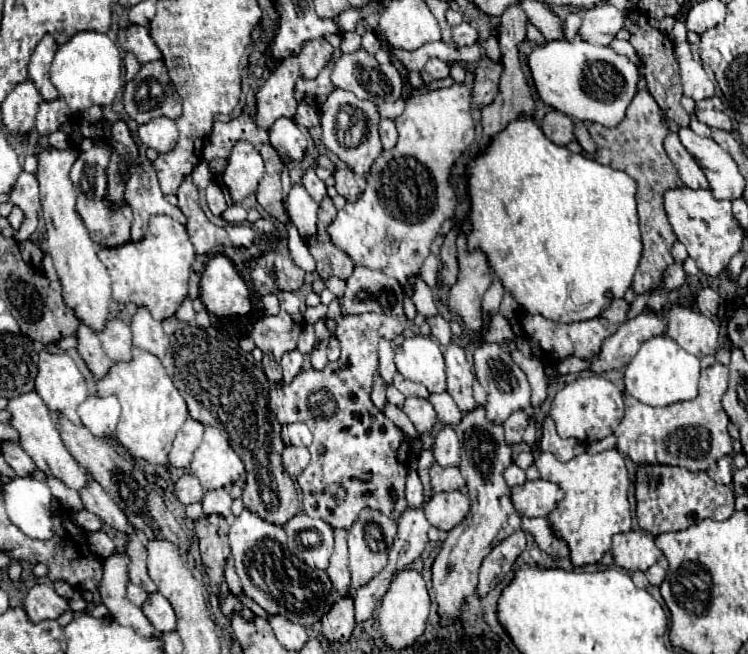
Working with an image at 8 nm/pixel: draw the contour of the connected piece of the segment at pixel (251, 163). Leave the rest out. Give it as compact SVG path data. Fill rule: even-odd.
M238 142L232 148L226 172L218 178L220 186L226 186L232 200L238 202L246 196L252 196L258 188L258 182L264 172L262 156L248 142Z

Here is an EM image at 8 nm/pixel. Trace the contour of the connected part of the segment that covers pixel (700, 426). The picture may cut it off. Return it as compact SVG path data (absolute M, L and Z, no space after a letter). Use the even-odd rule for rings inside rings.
M714 364L702 370L698 396L690 402L670 404L666 408L652 408L624 392L626 414L614 432L618 450L630 456L636 464L670 464L684 466L692 472L708 470L718 458L732 452L732 438L728 436L728 416L722 410L722 396L728 390L728 368Z

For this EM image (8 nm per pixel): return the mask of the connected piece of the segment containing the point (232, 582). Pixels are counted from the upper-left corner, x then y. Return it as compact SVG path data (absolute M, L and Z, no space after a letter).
M228 558L228 562L226 562L226 582L228 582L228 586L230 586L230 590L232 590L234 594L242 592L240 578L238 578L238 574L236 574L236 570L234 570L234 560L232 560L232 558Z

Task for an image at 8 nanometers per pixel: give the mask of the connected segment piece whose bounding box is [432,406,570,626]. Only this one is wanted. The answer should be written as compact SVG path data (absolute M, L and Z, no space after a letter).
M478 406L466 412L462 422L454 426L454 430L460 438L460 452L462 452L460 472L468 486L472 510L458 526L454 526L448 532L432 566L432 582L434 582L436 602L438 602L438 614L444 626L456 620L462 602L468 596L476 594L478 568L486 558L486 554L516 530L522 528L524 532L530 532L536 544L554 558L566 558L570 554L570 548L566 546L566 542L562 542L562 538L558 538L554 530L550 530L548 518L520 516L518 510L514 508L510 498L510 486L504 480L504 470L512 464L512 450L504 440L504 428L498 426L498 422L490 422L486 418L484 406Z

